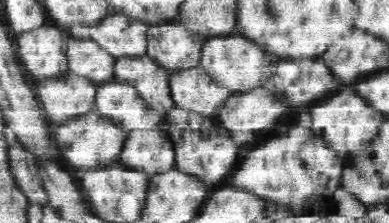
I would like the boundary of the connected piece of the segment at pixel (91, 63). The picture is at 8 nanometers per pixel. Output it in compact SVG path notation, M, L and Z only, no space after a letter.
M76 34L67 44L67 63L69 70L90 81L108 82L114 78L117 57L112 56L92 39L82 39Z

